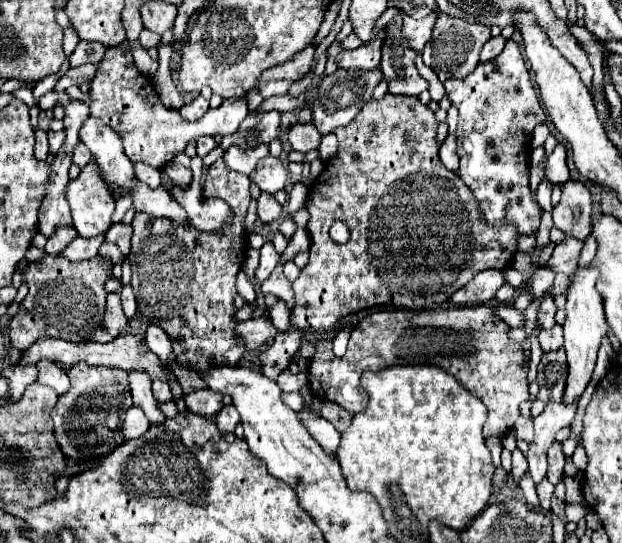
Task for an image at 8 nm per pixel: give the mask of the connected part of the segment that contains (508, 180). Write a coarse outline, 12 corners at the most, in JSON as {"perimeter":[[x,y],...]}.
{"perimeter":[[504,51],[444,83],[458,177],[488,225],[538,231],[530,135],[546,121]]}

